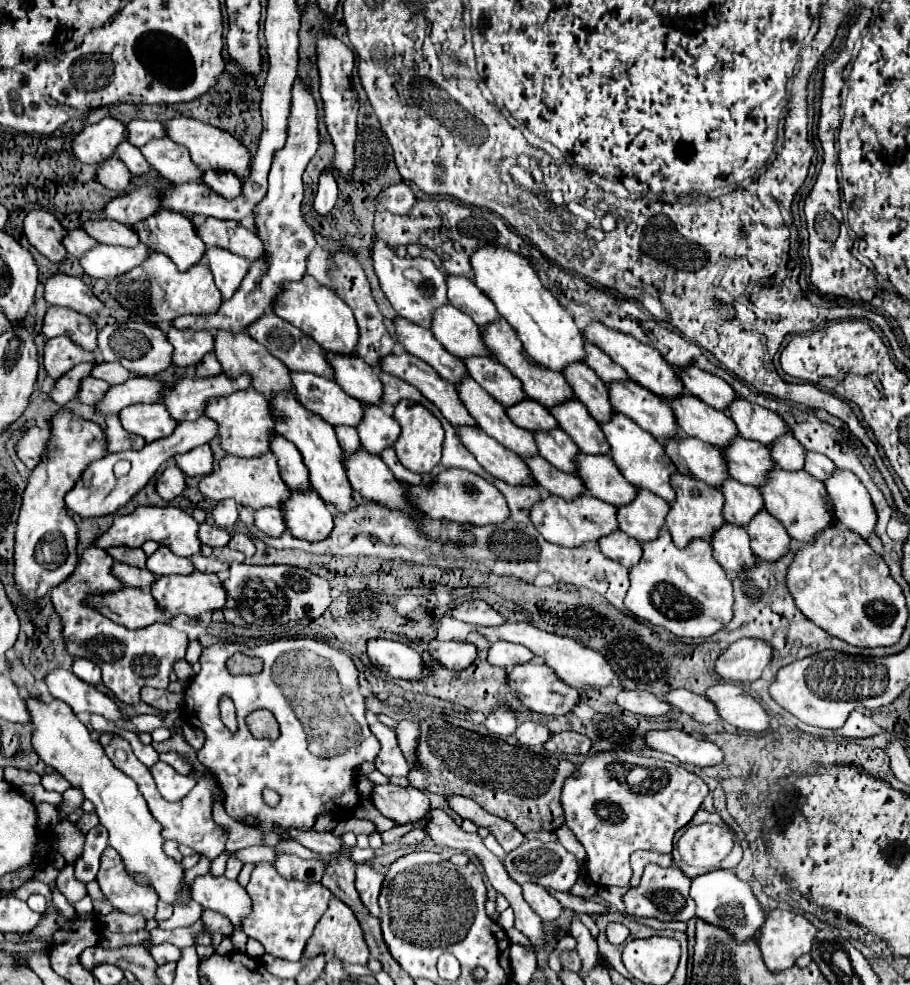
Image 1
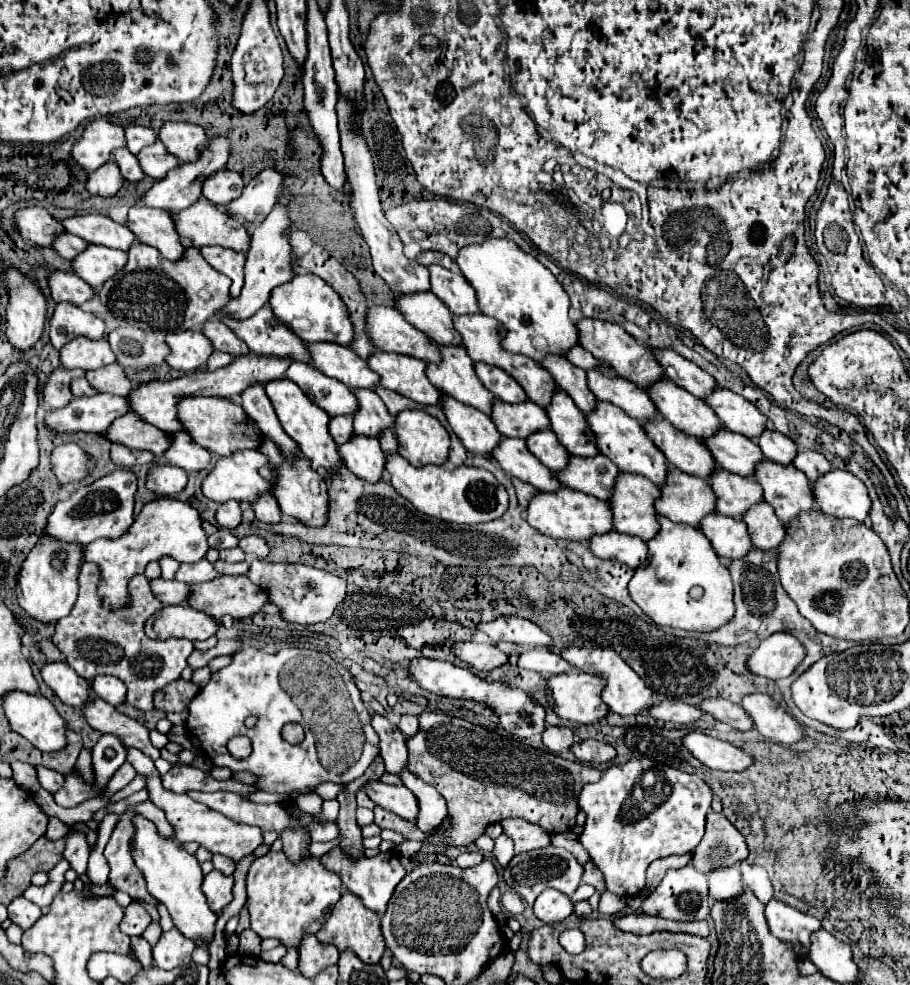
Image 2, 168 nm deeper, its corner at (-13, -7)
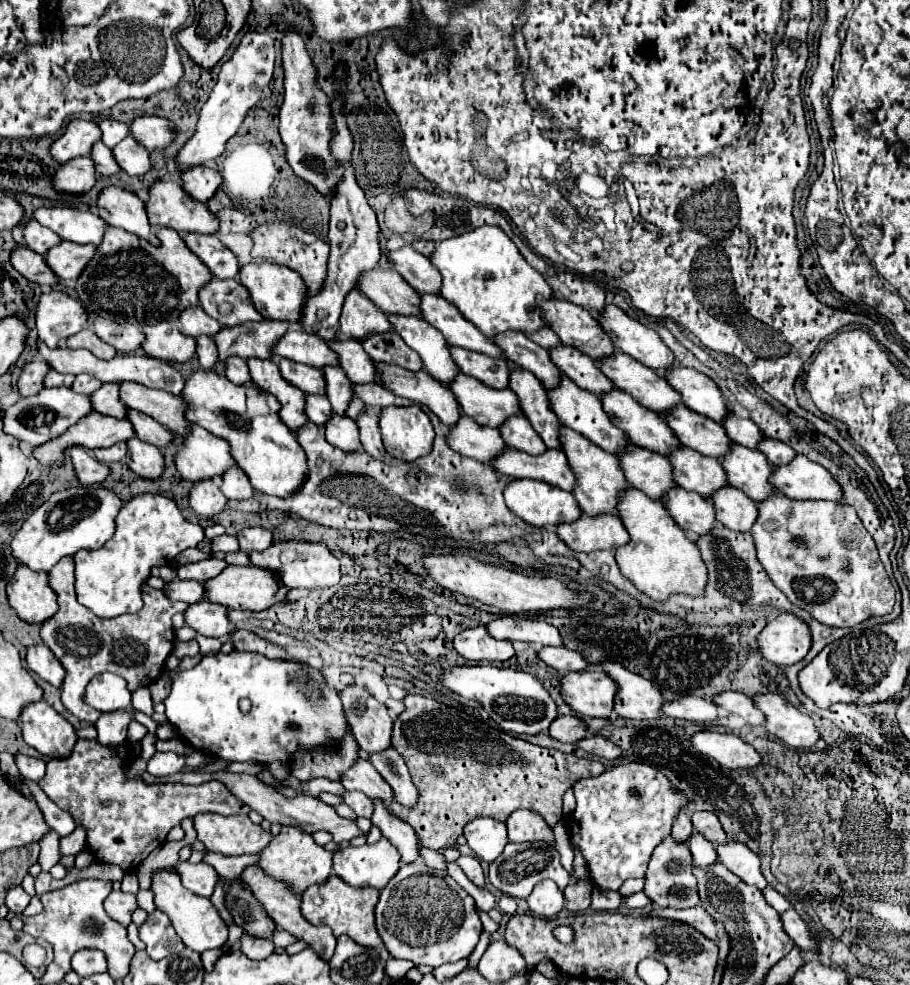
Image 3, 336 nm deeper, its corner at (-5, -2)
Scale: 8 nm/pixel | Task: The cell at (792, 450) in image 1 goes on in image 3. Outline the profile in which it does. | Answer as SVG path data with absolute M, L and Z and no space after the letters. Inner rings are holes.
M733 413L723 421L723 427L735 443L749 447L749 449L757 449L757 443L761 443L765 439L761 429L751 419L739 419Z

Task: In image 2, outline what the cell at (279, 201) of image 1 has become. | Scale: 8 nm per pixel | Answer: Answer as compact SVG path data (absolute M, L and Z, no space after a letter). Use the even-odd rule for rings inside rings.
M275 204L271 214L251 232L251 242L249 242L249 250L247 250L247 260L245 260L245 286L241 290L241 296L231 298L227 302L227 306L223 308L229 316L237 318L237 320L245 320L249 316L253 316L263 304L269 302L271 290L279 284L289 282L295 274L291 272L291 246L287 242L287 238L283 236L283 232L289 228L289 216L287 216L287 206L283 204Z

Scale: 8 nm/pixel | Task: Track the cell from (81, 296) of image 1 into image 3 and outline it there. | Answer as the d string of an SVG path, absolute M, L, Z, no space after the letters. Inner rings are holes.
M17 247L13 251L11 263L23 277L27 277L29 281L33 281L37 285L53 287L53 285L59 283L59 277L49 269L45 259L39 253L35 253L35 251L27 249L27 247Z

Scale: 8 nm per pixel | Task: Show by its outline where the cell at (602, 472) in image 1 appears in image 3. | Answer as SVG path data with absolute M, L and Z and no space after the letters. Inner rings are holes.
M507 449L497 461L491 463L501 475L515 479L537 479L559 489L571 491L577 487L577 477L561 449L547 449L543 455L529 455L517 449Z

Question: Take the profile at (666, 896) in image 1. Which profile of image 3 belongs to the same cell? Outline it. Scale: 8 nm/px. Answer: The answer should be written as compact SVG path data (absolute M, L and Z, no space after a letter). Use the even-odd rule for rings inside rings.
M667 837L657 849L653 851L653 857L649 861L649 869L645 875L645 895L651 899L657 907L673 907L673 909L689 909L699 903L697 895L697 879L693 875L691 865L691 853L687 843L677 843L671 837Z

